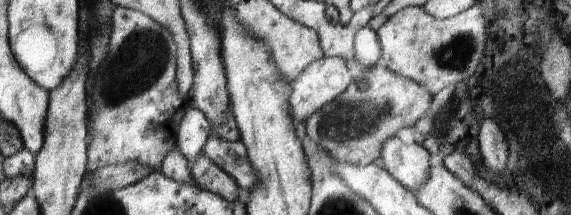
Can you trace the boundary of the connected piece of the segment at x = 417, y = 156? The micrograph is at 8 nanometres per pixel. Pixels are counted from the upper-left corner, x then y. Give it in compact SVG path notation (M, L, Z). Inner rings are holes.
M395 136L384 142L380 157L383 168L406 189L415 193L428 181L429 155L423 145L408 145Z

